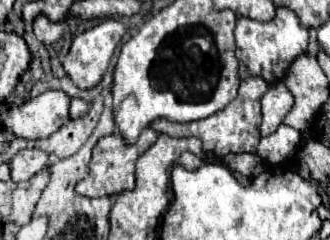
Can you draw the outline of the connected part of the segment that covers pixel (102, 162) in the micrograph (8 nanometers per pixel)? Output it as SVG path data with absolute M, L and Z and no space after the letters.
M146 128L138 142L132 146L126 146L120 134L112 134L112 136L104 136L98 140L96 148L92 150L92 160L90 160L90 172L86 176L86 180L76 184L76 194L80 196L88 196L88 198L98 198L98 196L116 196L124 190L132 190L134 188L134 166L140 154L144 154L152 144L156 142L156 132L152 128Z

